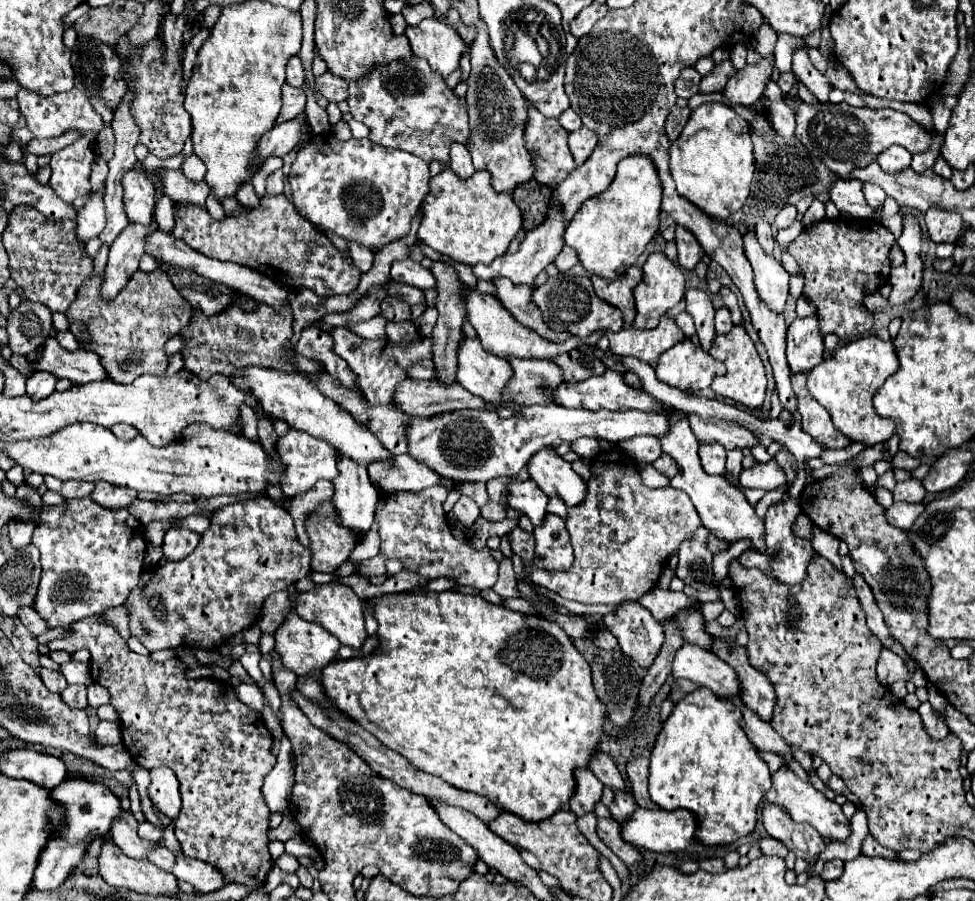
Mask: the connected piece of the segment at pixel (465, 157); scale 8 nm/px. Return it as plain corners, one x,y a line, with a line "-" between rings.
454,143
454,145
452,145
452,149
450,149
450,167
454,169
454,173
456,173
460,179
468,179
468,177
474,173
472,159
470,159
470,155
468,155
466,145
460,145
460,143

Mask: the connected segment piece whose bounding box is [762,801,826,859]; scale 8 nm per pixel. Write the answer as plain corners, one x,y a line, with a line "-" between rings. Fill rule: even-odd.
764,801
762,821
768,835
782,841
800,859
818,857
818,853
826,849
826,843
820,839
814,827
808,827
806,823
792,823
792,819
788,819
788,811
776,807
774,803

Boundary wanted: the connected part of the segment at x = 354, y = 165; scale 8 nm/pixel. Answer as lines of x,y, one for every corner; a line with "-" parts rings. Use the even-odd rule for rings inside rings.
330,131
314,135
300,151
290,171
290,187
298,213
320,229
330,229
346,241
382,249
410,233
412,217
428,195
428,165
412,153
386,149
368,139
340,141

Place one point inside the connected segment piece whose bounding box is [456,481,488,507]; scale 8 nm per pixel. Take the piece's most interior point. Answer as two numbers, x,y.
477,491

